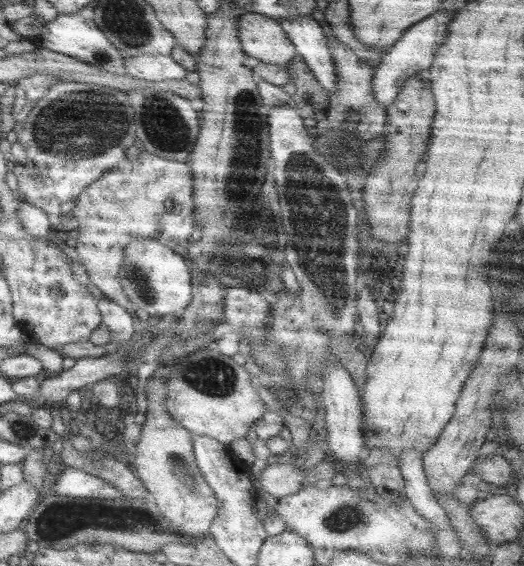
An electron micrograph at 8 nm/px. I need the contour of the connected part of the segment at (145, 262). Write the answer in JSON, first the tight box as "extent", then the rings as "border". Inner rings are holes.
{"extent":[118,239,192,317],"border":[[[151,239],[130,241],[123,251],[123,260],[118,275],[129,302],[134,303],[136,309],[144,309],[148,315],[163,317],[173,313],[179,317],[191,300],[192,282],[189,262],[185,257],[159,241]]]}

